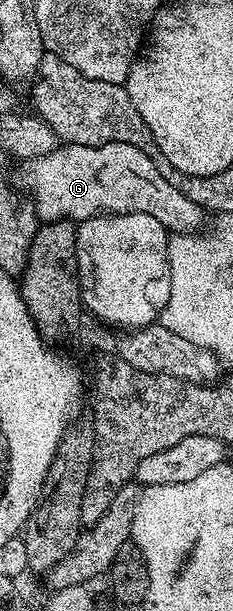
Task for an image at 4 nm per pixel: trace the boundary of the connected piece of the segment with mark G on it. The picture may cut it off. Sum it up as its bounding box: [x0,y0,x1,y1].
[18,144,204,232]

